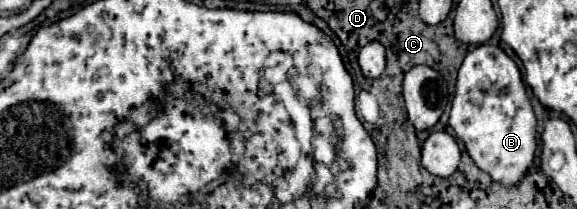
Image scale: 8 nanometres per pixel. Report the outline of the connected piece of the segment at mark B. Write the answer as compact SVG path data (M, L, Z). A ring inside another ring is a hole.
M479 45L477 49L473 49L471 53L467 53L467 57L463 59L459 73L457 73L457 89L451 105L451 117L449 117L449 125L455 129L457 139L463 141L469 157L475 161L475 165L489 173L493 181L501 183L503 187L517 187L519 181L529 173L531 165L533 165L533 157L535 157L535 149L537 149L537 119L533 113L533 107L527 99L527 91L521 79L521 71L515 65L515 61L511 57L507 57L507 53L501 47L493 45Z

